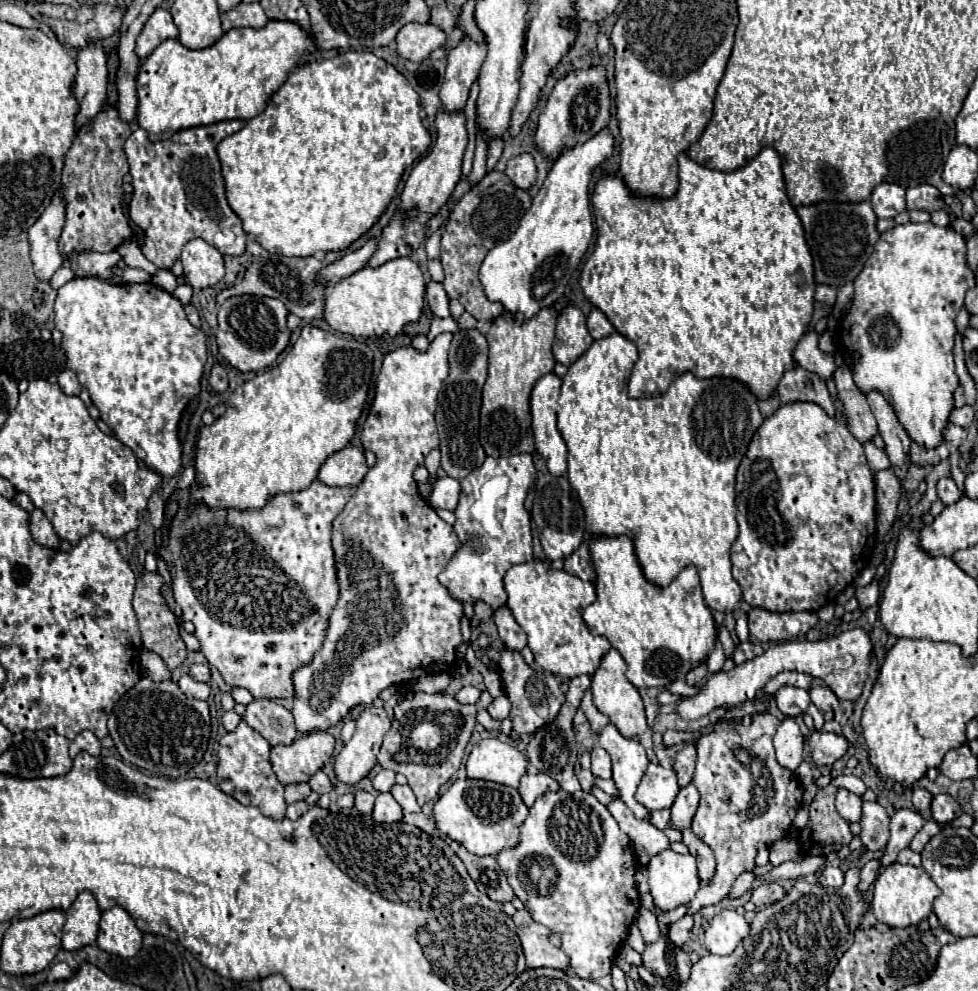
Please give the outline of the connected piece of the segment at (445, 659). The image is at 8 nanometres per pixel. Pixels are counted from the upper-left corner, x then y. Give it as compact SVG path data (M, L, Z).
M441 333L425 353L419 353L413 347L401 347L387 353L383 359L375 383L375 397L361 431L361 445L375 453L377 463L367 471L345 509L333 521L331 541L335 551L339 601L329 617L323 647L315 653L309 665L299 667L291 677L295 687L295 703L291 711L301 733L329 729L343 721L353 707L371 705L383 689L411 681L417 669L429 673L441 671L449 669L459 659L459 647L463 643L459 619L463 617L463 605L453 599L449 589L437 579L459 549L459 539L453 527L439 519L433 507L419 495L413 479L413 469L423 465L429 451L439 445L435 407L443 379L449 373L449 343L451 333Z

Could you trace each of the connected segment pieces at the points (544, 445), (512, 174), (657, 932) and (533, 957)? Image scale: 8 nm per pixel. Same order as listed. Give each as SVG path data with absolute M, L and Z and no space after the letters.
M553 371L543 375L531 391L531 417L537 453L545 459L549 473L559 477L567 471L567 447L561 433L557 431L555 405L559 399L561 377Z
M521 153L513 159L509 159L505 175L513 181L515 187L529 189L537 179L537 167L533 163L533 157L529 153Z
M641 907L641 909L637 911L635 925L639 927L645 943L655 943L655 941L661 937L661 929L659 929L657 917L655 917L649 909L645 909L645 907Z
M527 909L517 911L513 921L523 945L527 967L553 967L561 971L569 969L569 957L561 951L561 939L557 933L533 921Z

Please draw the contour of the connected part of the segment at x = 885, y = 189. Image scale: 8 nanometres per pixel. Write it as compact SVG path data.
M879 183L873 189L871 205L879 219L895 217L905 211L905 189L895 183Z

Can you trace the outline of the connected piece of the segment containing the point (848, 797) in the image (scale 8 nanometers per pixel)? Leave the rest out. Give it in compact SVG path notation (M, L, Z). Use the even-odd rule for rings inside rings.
M843 787L837 789L835 807L837 807L839 815L841 815L845 821L849 821L849 823L861 819L861 799L859 799L855 793L851 793L851 791L843 789Z

